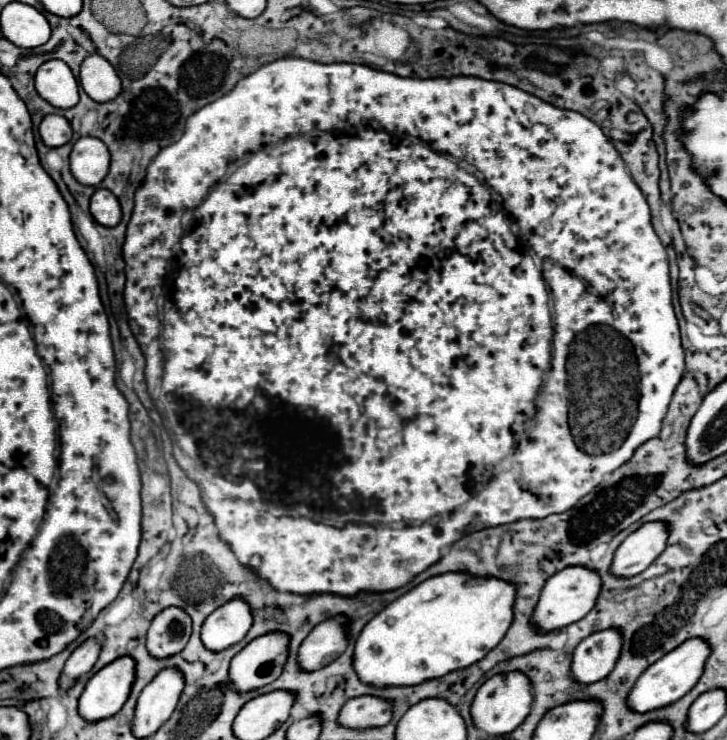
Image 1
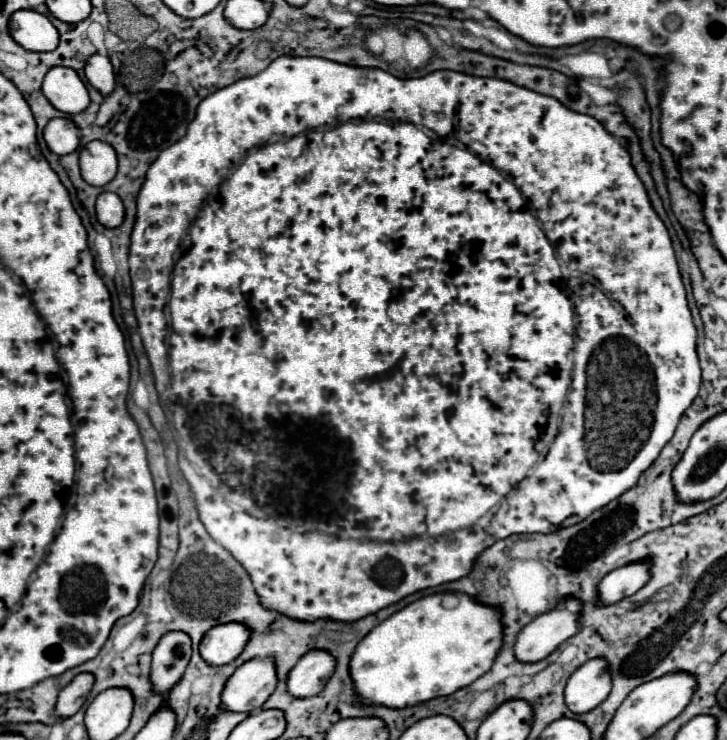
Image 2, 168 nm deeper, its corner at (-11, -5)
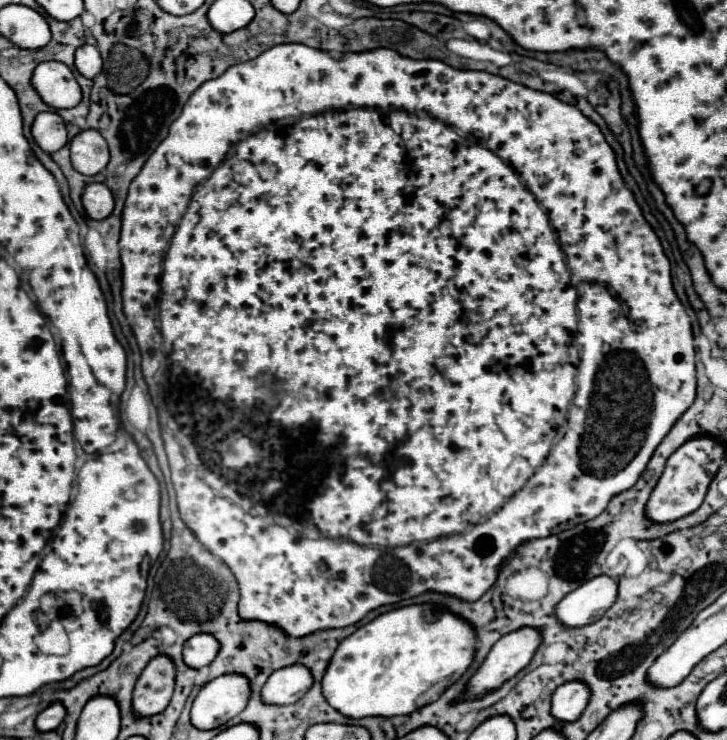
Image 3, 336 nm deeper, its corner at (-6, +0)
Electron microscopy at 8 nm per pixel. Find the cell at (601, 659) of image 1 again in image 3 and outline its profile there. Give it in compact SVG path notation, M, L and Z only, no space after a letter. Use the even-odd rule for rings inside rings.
M581 680L565 682L553 692L551 714L563 722L573 722L587 708L589 698L591 698L591 688L585 682Z

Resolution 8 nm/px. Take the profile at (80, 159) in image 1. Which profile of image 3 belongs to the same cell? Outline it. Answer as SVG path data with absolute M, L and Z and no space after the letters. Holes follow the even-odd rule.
M83 130L71 140L71 164L85 176L99 174L109 162L105 138L97 130Z

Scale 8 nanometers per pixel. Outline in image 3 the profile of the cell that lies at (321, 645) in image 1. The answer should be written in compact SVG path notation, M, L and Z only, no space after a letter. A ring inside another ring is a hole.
M291 664L275 670L263 686L263 702L293 704L313 686L313 674L305 664Z

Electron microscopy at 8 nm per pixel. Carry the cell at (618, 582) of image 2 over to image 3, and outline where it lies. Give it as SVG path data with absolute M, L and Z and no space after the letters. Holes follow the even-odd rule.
M595 576L567 594L555 608L565 626L585 626L599 620L617 600L619 584L611 576Z

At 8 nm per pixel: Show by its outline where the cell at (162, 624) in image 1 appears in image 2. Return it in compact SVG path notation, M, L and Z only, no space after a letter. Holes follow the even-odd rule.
M182 631L166 633L152 653L152 671L150 683L152 691L164 695L180 683L184 669L190 661L190 637Z

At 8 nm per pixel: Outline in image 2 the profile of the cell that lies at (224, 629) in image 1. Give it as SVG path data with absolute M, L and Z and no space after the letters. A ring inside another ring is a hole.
M242 623L216 625L200 641L200 655L208 665L226 665L242 653L248 639L250 631Z

